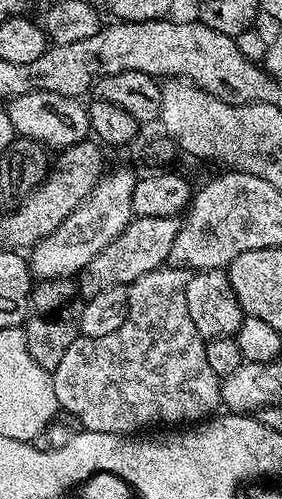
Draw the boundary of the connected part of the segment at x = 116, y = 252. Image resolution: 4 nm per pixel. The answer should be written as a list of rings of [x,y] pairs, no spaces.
[[[162,216],[133,217],[128,227],[118,237],[110,240],[94,260],[78,275],[78,290],[85,299],[98,296],[106,288],[132,285],[134,280],[146,276],[146,272],[159,270],[168,262],[170,248],[174,248],[174,236],[178,236],[181,219]]]

